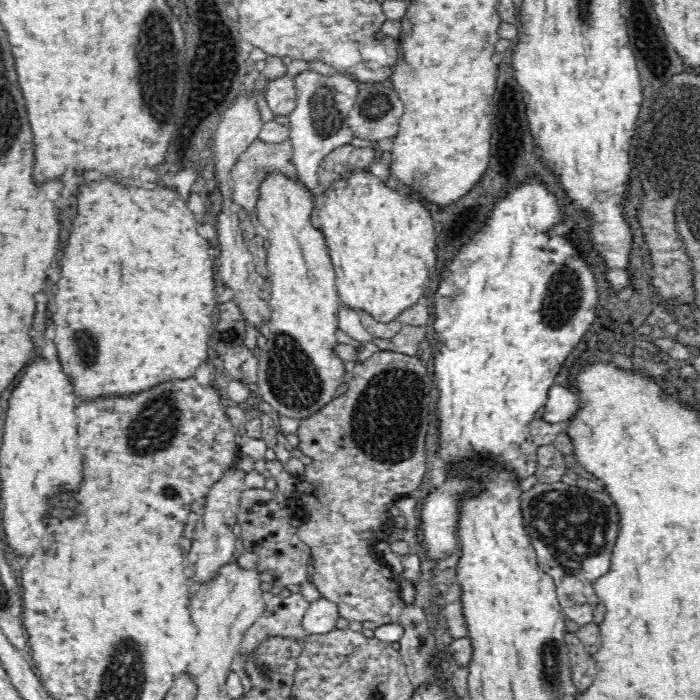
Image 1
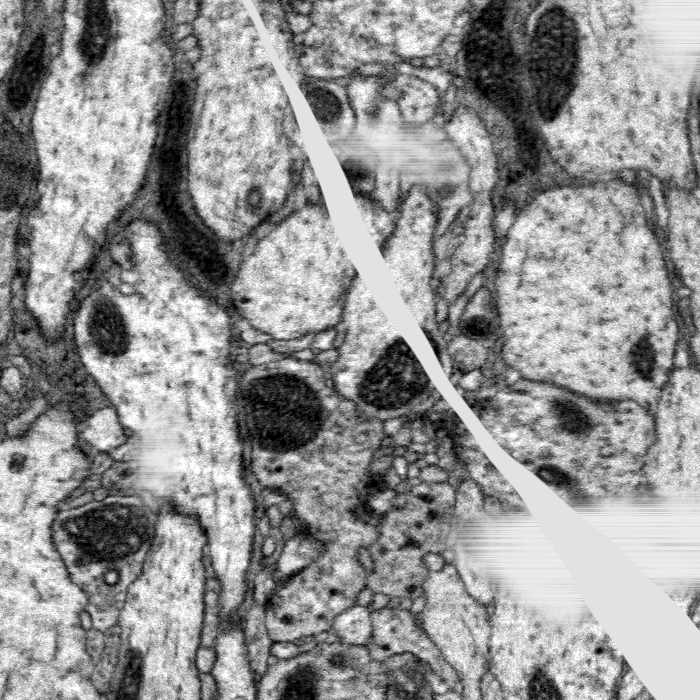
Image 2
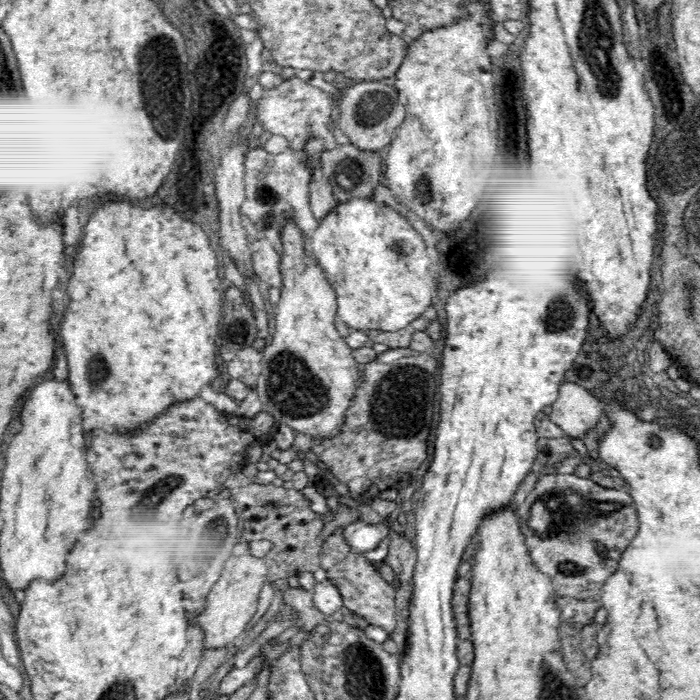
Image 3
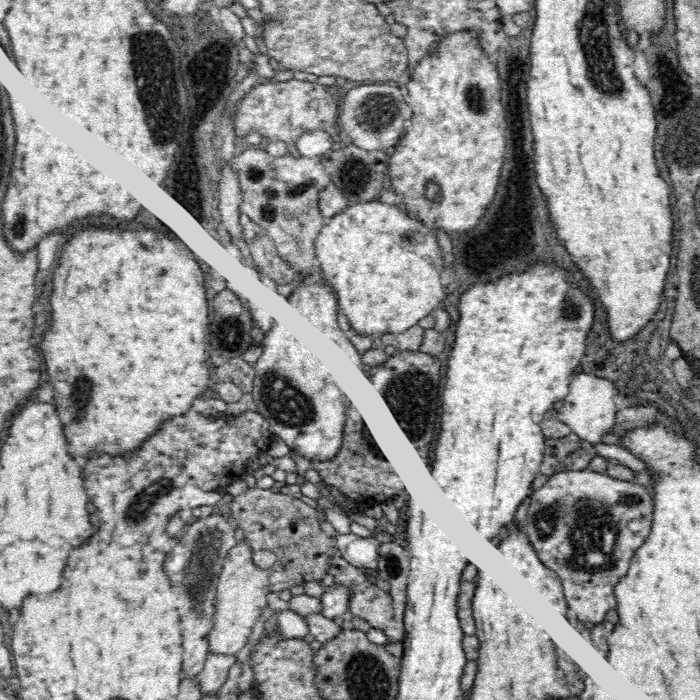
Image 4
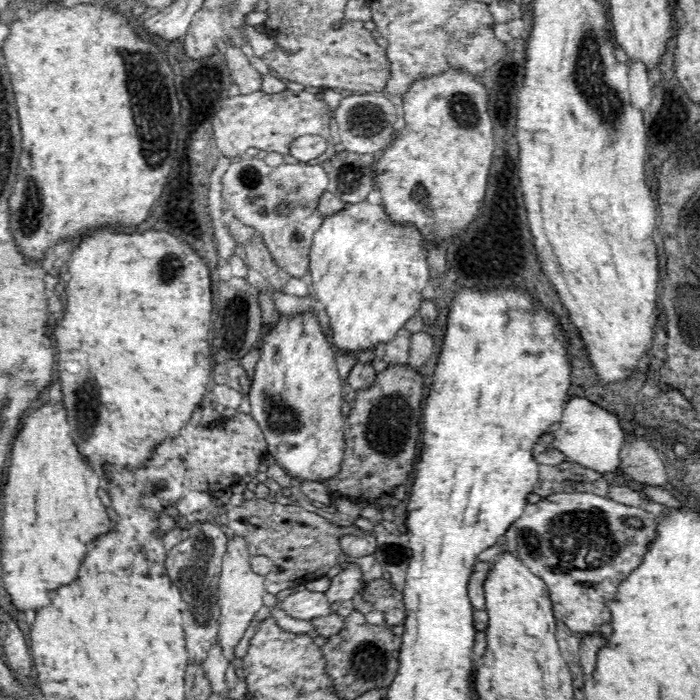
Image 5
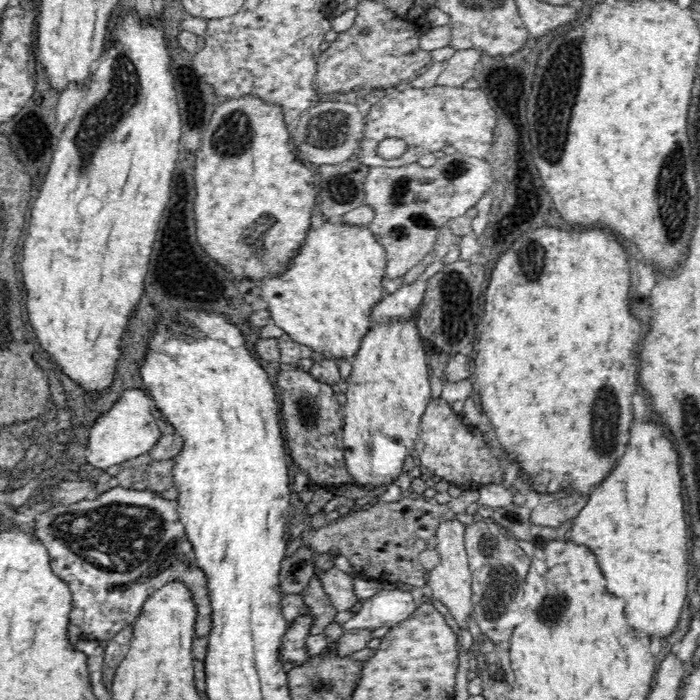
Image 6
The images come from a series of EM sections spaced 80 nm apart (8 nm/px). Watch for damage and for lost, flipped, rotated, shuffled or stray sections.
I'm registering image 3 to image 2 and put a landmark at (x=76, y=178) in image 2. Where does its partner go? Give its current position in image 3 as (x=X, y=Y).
(x=602, y=168)

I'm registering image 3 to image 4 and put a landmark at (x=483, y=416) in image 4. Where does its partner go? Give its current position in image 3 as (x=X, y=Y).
(x=479, y=412)

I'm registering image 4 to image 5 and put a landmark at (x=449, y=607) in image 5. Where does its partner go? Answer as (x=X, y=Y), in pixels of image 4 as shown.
(x=444, y=632)

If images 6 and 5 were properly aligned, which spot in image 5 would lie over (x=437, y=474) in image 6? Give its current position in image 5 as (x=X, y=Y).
(x=245, y=478)

